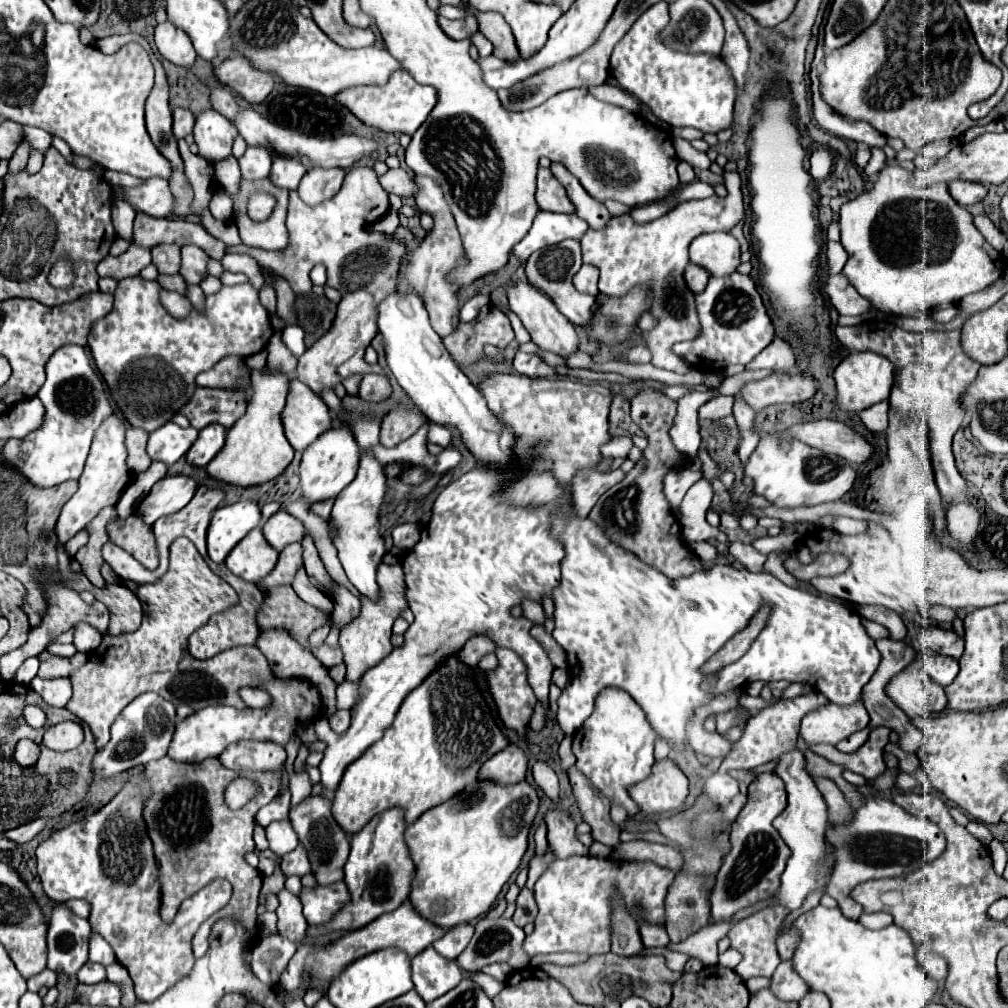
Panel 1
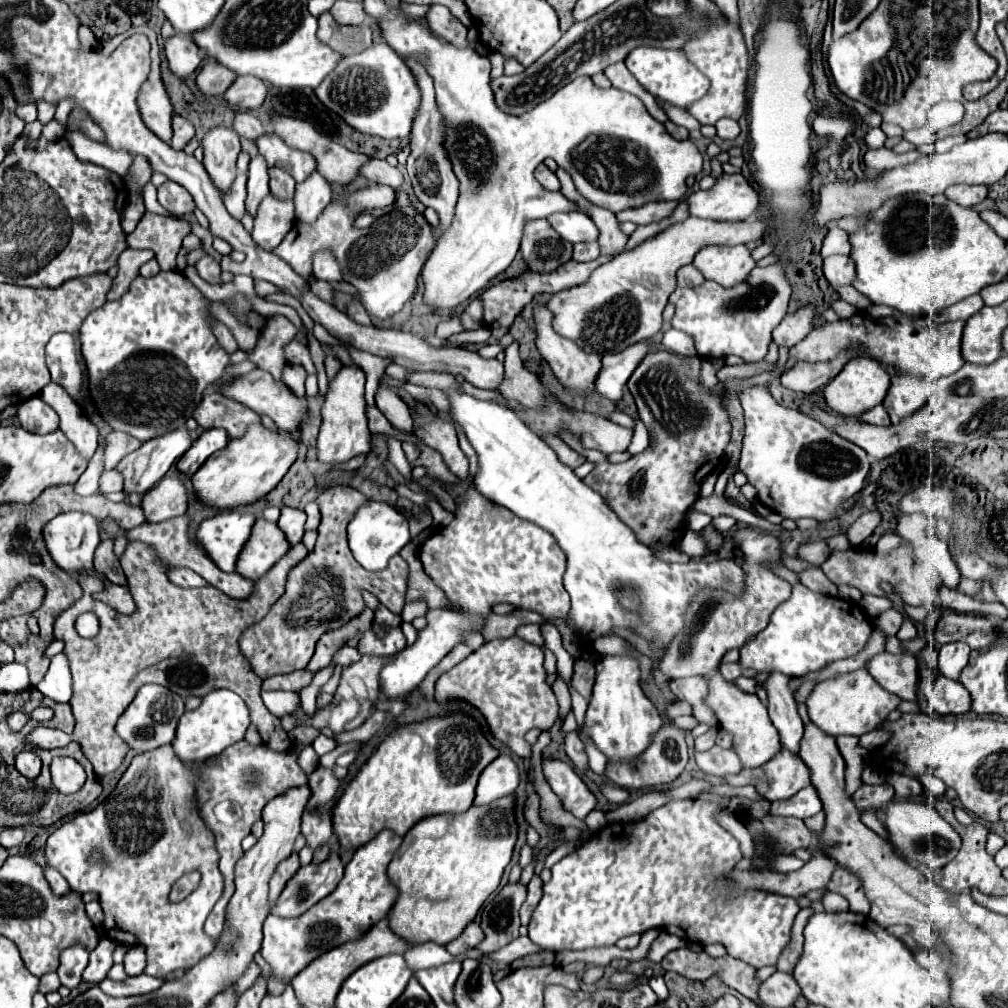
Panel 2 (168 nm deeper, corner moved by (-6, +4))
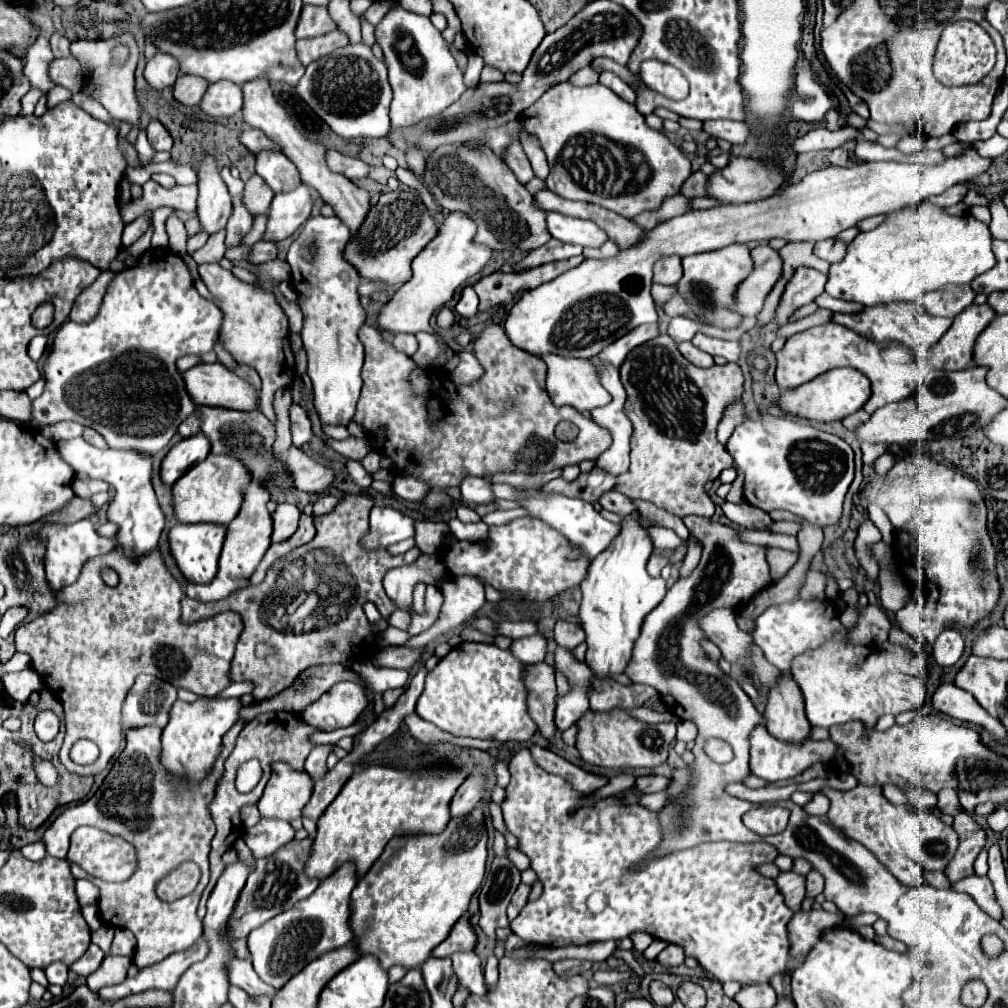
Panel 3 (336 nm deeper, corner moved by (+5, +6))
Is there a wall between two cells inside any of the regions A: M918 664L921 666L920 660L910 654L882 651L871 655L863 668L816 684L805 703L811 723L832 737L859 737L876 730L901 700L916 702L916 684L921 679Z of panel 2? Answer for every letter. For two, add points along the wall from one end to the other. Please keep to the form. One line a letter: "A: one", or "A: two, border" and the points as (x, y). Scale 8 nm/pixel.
A: two, border (862, 668), (885, 689), (895, 693), (901, 699)

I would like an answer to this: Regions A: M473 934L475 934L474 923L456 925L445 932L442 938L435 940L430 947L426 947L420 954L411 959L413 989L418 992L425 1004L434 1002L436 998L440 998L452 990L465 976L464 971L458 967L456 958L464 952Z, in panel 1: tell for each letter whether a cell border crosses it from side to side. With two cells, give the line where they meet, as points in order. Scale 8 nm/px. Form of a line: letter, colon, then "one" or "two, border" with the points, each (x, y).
A: two, border (431, 946), (447, 959), (455, 961)

